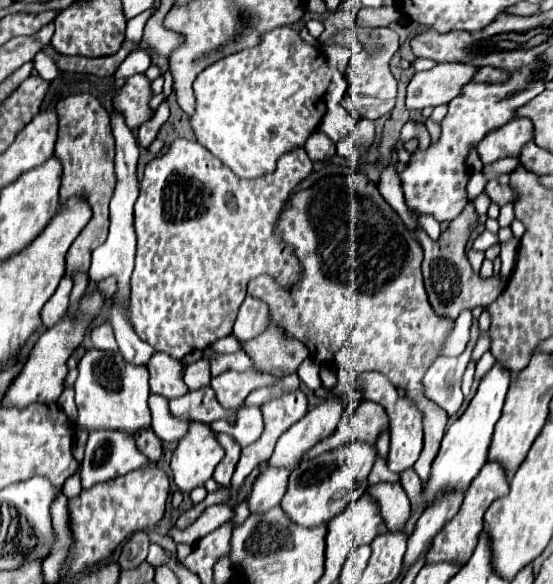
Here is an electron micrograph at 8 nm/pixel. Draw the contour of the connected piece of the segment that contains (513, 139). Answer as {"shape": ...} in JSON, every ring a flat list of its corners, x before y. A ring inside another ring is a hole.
{"shape":[[516,118,500,130,488,134,476,148,482,164,492,164,500,158,520,156,522,146,534,138,534,128,528,118]]}

